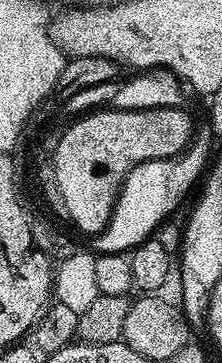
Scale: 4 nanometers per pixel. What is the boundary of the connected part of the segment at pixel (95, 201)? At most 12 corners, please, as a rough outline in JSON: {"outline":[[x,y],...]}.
{"outline":[[181,107],[74,120],[53,153],[73,225],[96,235],[131,170],[194,140]]}

